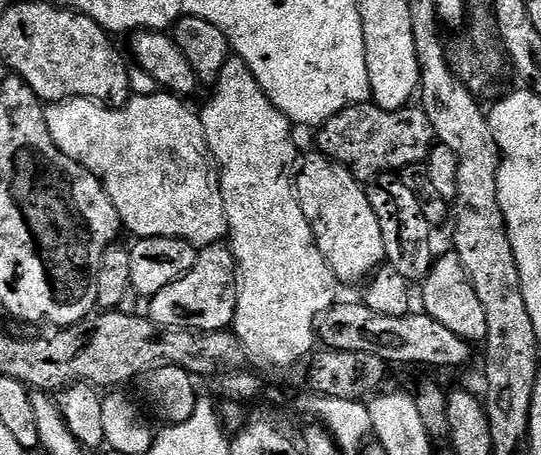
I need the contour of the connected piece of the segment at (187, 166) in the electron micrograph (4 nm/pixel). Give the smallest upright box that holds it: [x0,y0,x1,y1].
[46,92,228,248]

